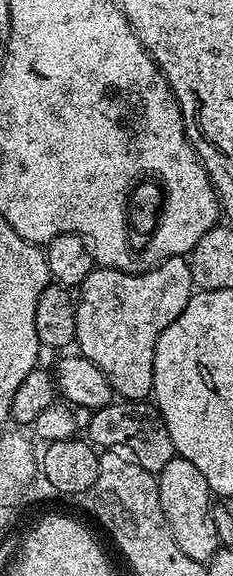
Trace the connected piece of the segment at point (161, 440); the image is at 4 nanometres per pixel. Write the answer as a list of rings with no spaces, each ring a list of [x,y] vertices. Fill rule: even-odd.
[[[115,401],[104,405],[94,412],[88,428],[88,439],[102,451],[119,451],[145,471],[156,473],[176,457],[168,425],[157,406],[150,401]]]

